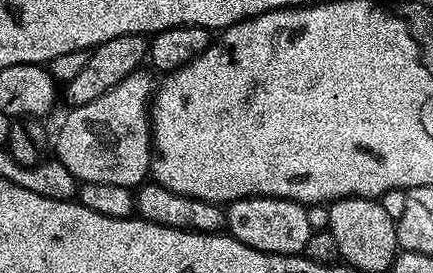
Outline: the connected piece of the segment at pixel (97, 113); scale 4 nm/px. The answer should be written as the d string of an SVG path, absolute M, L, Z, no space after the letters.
M143 68L137 69L94 102L85 103L67 112L57 138L55 134L53 152L55 150L56 159L63 162L63 166L67 167L80 183L104 182L124 188L135 188L146 181L153 157L151 99L155 91L155 79L145 71Z

